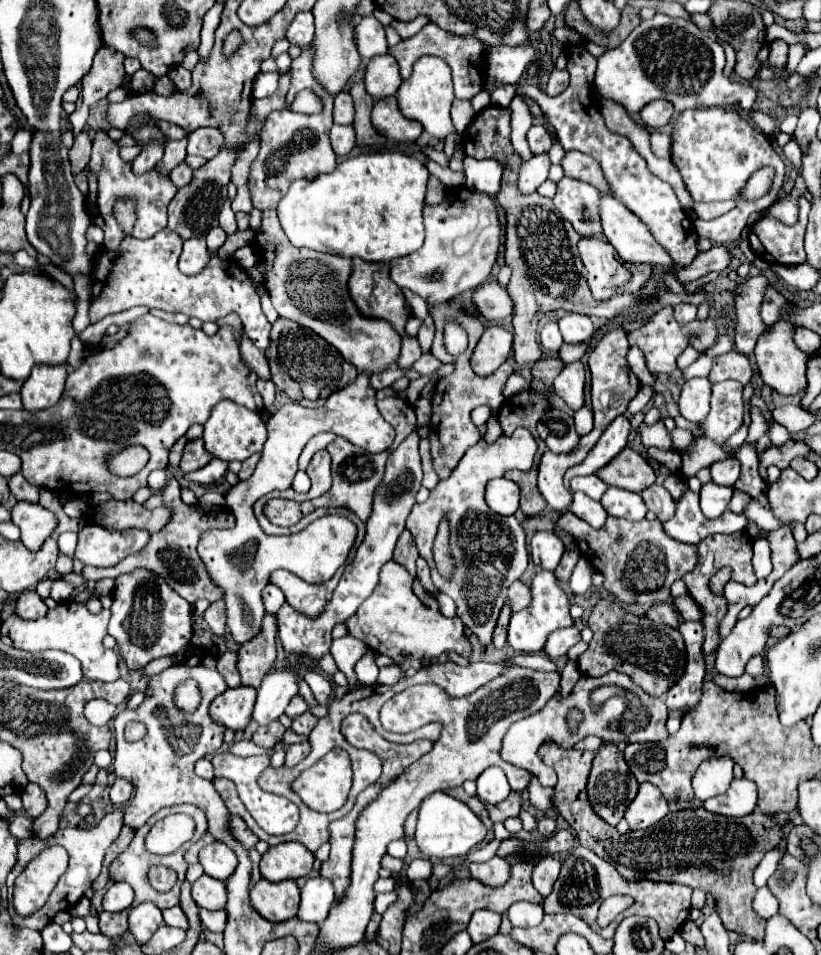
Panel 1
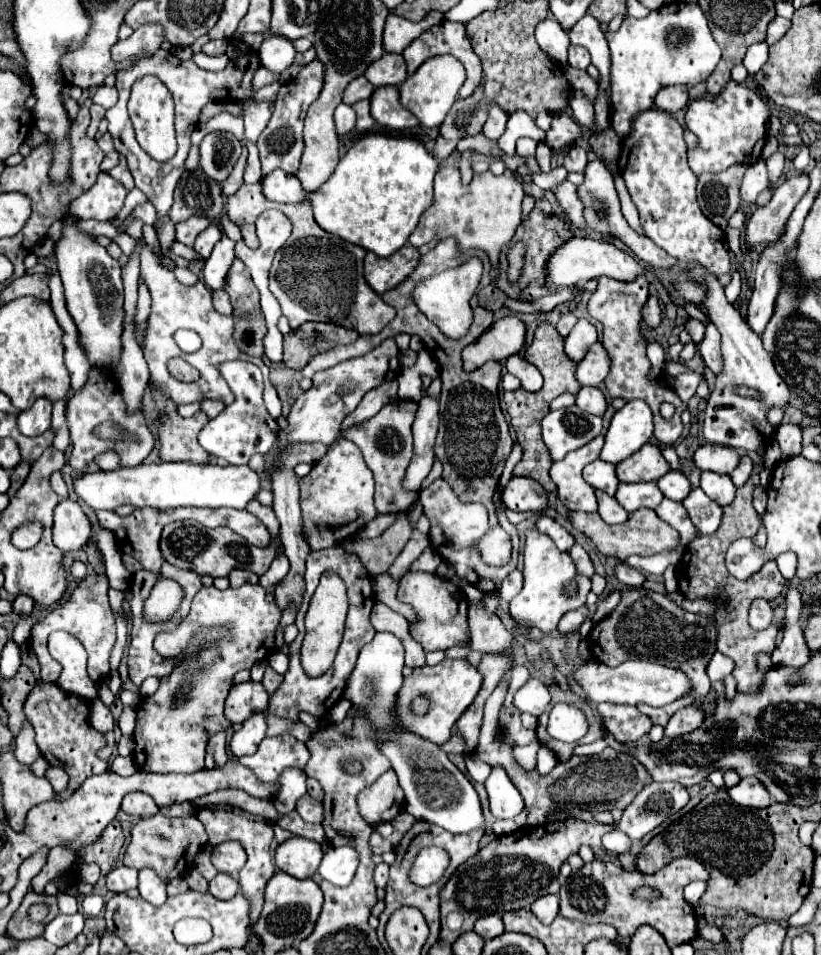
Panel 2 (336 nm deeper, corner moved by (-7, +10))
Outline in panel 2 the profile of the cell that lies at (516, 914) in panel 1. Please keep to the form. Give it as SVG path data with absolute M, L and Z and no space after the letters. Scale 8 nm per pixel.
M543 895L539 897L533 905L531 911L535 913L535 917L543 923L543 925L551 925L551 921L557 917L559 913L559 897L557 895Z

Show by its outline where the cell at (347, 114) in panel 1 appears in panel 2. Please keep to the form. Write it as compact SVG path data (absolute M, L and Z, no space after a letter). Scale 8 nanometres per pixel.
M361 75L361 77L353 79L353 81L347 85L347 89L345 89L345 93L343 93L343 103L345 103L345 105L353 105L353 103L357 103L357 101L361 101L361 99L369 99L373 91L375 91L375 87Z

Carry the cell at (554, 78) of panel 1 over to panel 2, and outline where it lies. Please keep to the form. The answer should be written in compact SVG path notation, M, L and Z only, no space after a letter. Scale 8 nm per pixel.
M569 47L569 65L575 69L587 69L591 63L591 55L585 47Z

